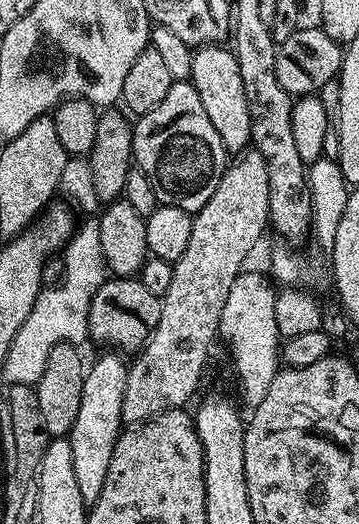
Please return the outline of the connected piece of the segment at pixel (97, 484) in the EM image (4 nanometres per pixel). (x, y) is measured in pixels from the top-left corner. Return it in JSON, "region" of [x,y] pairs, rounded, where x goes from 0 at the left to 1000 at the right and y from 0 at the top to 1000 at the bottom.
{"region":[[[287,672],[265,693],[240,700],[226,740],[226,781],[214,802],[203,802],[195,824],[203,855],[203,903],[214,914],[214,933],[234,960],[251,962],[281,947],[292,908],[304,903],[304,878],[315,878],[315,855],[331,838],[343,803],[343,758],[354,731],[357,693],[340,691],[320,672]]]}

